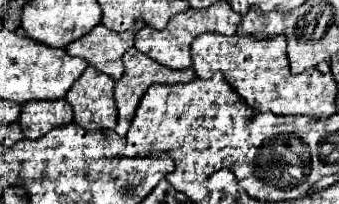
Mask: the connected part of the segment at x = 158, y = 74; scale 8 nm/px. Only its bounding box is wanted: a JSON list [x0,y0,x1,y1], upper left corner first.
[115,48,195,136]

